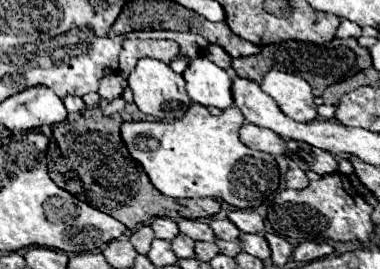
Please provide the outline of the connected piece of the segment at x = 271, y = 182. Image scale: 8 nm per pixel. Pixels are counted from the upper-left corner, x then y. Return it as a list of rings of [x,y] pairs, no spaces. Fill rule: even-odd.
[[[192,105],[186,115],[172,123],[124,123],[122,139],[128,147],[128,153],[142,163],[152,185],[166,197],[214,197],[224,199],[226,203],[238,209],[258,207],[262,201],[270,199],[278,191],[280,173],[272,155],[262,151],[252,151],[246,147],[238,131],[244,125],[244,115],[238,107],[226,109],[222,115],[210,115],[202,105]]]

